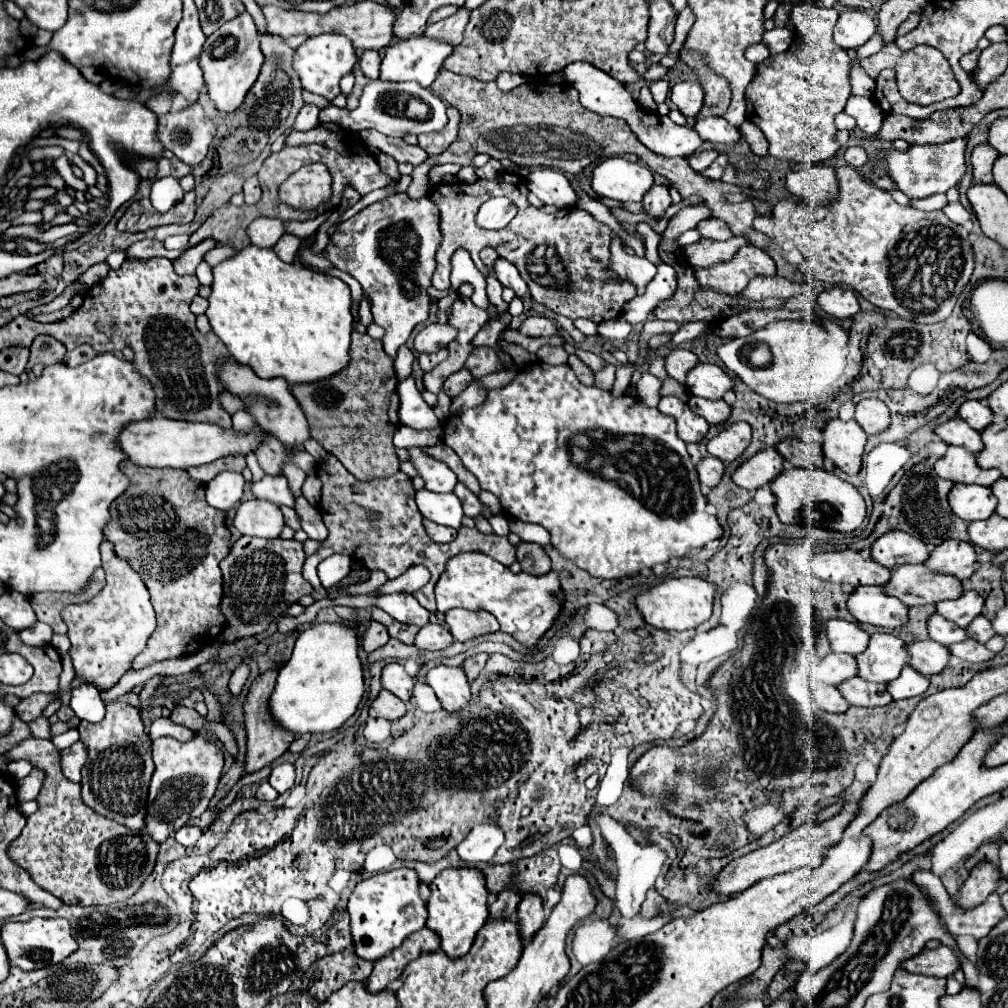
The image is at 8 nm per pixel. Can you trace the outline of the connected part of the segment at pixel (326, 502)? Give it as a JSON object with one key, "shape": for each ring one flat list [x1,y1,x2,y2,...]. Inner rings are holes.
{"shape":[[330,455,326,463,318,467,318,477,322,481,322,501,320,501,320,513,324,519,324,525,328,527,330,535,326,541,320,545,320,549,306,559,304,563,304,579,314,587,320,589,320,579,316,575,316,567,322,559,334,555,334,553,344,553,350,555,354,561,360,561,366,569,374,571,380,569,388,575,388,579,394,579,402,575,410,565,426,565,432,573,430,587,424,587,414,593,418,603,428,609,432,615,438,613,436,609,436,599,434,599,434,585,440,579,446,561,458,553,464,551,480,551,486,555,492,555,492,559,500,561,502,565,510,567,516,561,516,547,500,535,484,535,478,529,462,526,458,530,454,541,446,544,434,543,422,525,422,515,414,503,414,487,412,479,404,473,396,473,388,479,376,479,376,481,356,481,352,473,336,461,336,457],[368,513,376,513,378,519,368,519]]}

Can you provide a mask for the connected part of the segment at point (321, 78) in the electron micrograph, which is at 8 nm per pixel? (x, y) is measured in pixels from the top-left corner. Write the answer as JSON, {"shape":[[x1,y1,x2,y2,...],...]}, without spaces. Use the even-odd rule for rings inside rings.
{"shape":[[316,35,316,37,310,37,304,45,300,45,296,49,294,69,300,75,302,87,306,91,322,95,328,101,332,101,340,93,342,75,350,73,354,69,356,61,358,61,358,57,354,53,352,43,348,41,348,37,344,37,344,35]]}

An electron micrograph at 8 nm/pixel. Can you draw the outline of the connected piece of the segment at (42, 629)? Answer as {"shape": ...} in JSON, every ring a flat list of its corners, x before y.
{"shape":[[36,623,32,629,24,629,20,631,20,639,26,643,26,645,32,645,32,647,42,647,42,645,50,645,50,639,52,639,52,629,44,623]]}

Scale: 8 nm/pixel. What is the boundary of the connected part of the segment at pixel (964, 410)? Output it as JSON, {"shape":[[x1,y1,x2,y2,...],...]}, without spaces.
{"shape":[[966,401,960,407,958,417,962,417,972,429,978,429,978,431,984,431,994,419,992,409,988,407,986,401]]}

